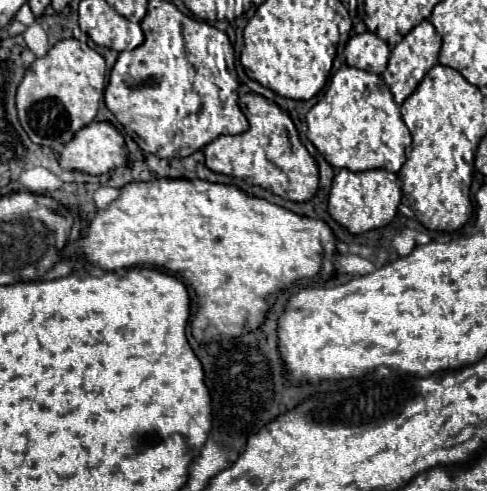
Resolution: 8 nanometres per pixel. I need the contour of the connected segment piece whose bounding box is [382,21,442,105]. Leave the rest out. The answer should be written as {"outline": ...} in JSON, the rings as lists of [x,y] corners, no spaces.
{"outline":[[[422,21],[420,25],[416,25],[394,49],[392,55],[388,59],[388,67],[382,73],[384,83],[390,87],[394,101],[400,105],[406,97],[410,97],[414,93],[414,89],[418,87],[418,83],[422,81],[422,77],[438,63],[438,51],[442,45],[442,37],[436,33],[434,25],[430,21]]]}

